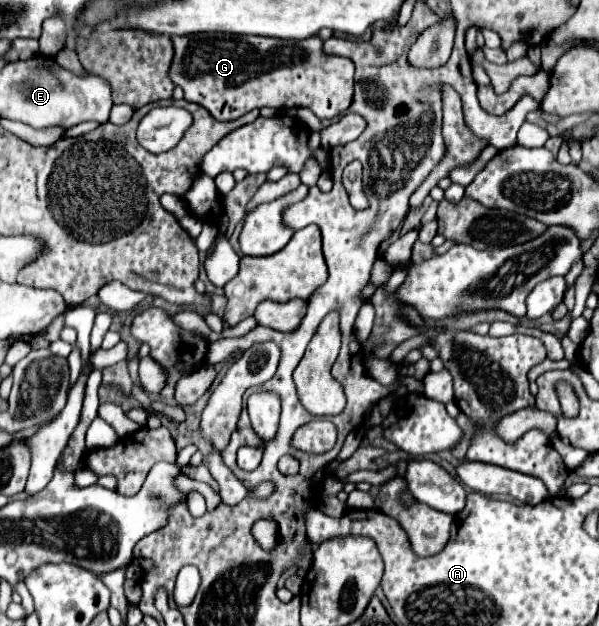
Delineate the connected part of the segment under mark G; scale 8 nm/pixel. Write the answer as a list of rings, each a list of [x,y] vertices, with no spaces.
[[[198,33],[198,37],[172,37],[172,43],[176,53],[170,79],[184,89],[186,101],[206,107],[218,121],[234,121],[256,107],[308,107],[320,119],[334,119],[352,103],[354,63],[324,53],[318,35],[296,41]]]

